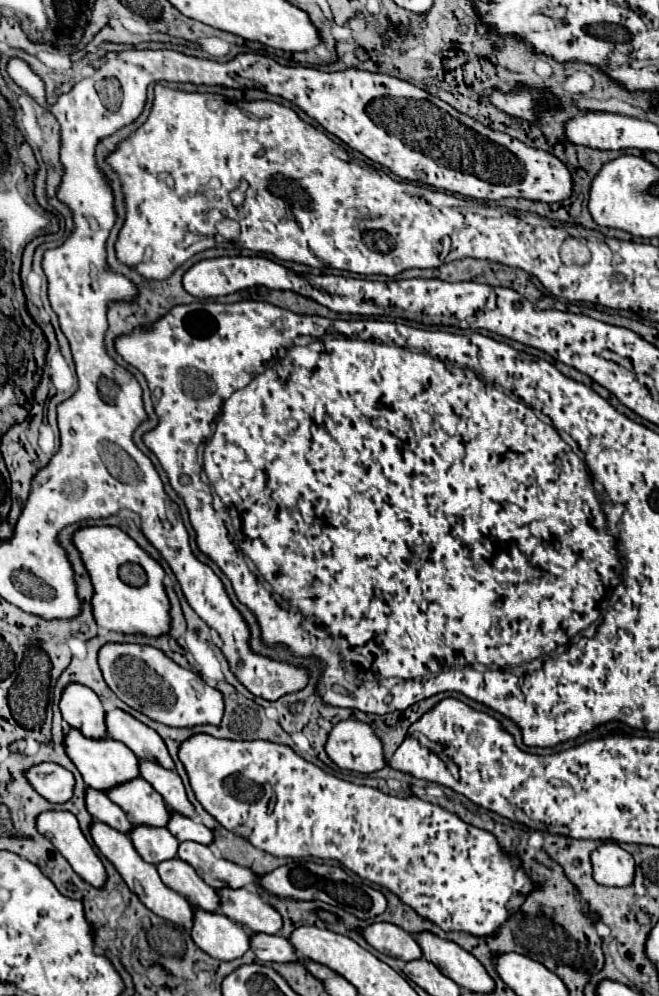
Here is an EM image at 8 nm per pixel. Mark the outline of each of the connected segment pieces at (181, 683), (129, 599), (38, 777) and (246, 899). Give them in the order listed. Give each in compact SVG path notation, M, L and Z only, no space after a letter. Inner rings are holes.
M105 644L99 650L101 672L107 686L133 710L171 728L195 728L201 724L219 726L225 702L217 688L211 688L195 672L181 668L161 650L139 644Z
M93 526L81 528L75 532L75 546L79 548L85 568L91 574L91 582L95 588L93 594L93 612L95 620L101 628L121 632L121 634L141 634L147 638L167 636L171 630L171 604L165 592L165 570L163 566L153 560L133 538L129 538L123 530L113 526ZM125 562L141 564L147 572L147 584L143 588L133 588L121 582L119 566Z
M39 764L33 766L27 772L27 778L31 782L31 786L49 802L53 804L61 804L61 802L69 802L73 798L73 790L75 790L75 778L69 770L65 770L63 766L57 764Z
M219 890L221 914L233 922L245 924L253 934L279 934L283 928L281 914L255 892L241 890Z

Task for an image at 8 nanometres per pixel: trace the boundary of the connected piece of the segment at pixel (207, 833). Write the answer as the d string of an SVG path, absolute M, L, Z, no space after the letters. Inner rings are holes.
M173 814L167 828L179 842L191 840L191 842L197 842L197 844L203 844L203 846L213 844L213 832L207 826L191 820L191 818L181 818L181 814Z

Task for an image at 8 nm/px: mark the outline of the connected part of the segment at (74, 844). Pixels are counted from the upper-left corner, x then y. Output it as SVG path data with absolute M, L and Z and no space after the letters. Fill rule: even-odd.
M71 812L41 814L41 818L37 818L37 830L61 852L61 856L85 882L95 888L105 886L105 866L83 836L77 818Z

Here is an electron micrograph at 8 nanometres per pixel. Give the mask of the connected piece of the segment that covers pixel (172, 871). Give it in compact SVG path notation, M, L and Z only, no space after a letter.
M173 858L169 862L157 864L157 870L161 874L161 880L171 890L185 896L193 908L205 910L205 912L219 912L217 890L207 886L187 862Z

